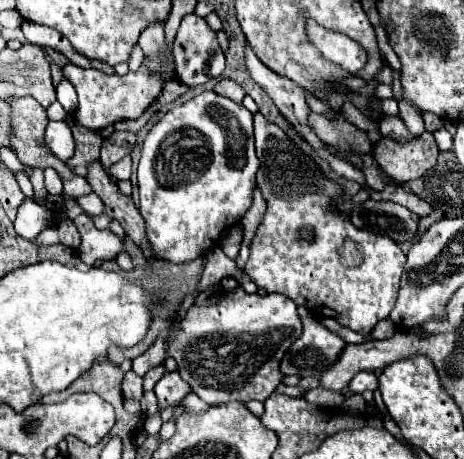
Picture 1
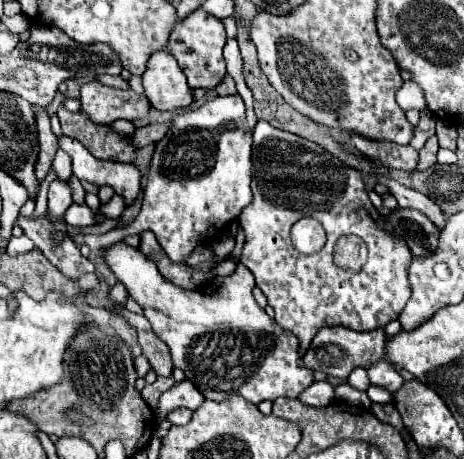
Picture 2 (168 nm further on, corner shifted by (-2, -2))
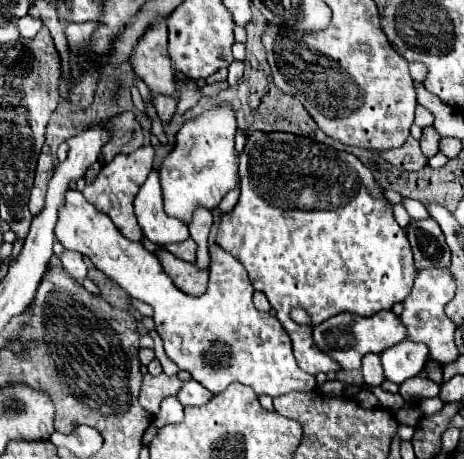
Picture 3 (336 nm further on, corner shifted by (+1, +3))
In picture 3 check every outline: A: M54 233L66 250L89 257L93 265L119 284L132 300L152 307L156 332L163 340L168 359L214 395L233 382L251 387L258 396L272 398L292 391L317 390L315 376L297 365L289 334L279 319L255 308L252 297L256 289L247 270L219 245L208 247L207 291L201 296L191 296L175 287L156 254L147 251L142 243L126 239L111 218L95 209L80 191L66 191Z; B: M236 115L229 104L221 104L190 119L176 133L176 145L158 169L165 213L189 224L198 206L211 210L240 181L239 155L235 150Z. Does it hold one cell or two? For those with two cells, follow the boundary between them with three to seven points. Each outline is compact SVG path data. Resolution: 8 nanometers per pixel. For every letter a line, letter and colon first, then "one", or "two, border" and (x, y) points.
A: one
B: one

